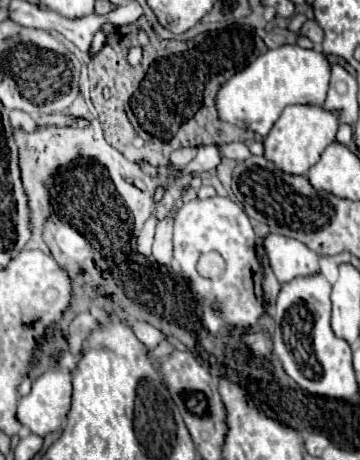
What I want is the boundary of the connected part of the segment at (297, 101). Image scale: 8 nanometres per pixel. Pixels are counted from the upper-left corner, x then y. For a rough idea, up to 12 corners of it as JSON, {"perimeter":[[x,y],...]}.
{"perimeter":[[283,45],[217,91],[221,121],[265,137],[287,105],[323,105],[329,63]]}

